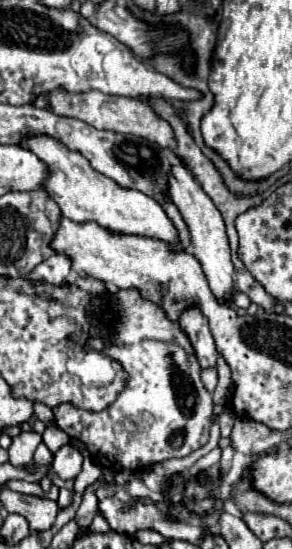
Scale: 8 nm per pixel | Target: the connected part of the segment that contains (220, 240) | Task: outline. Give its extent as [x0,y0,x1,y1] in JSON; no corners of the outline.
[169,164,235,302]

